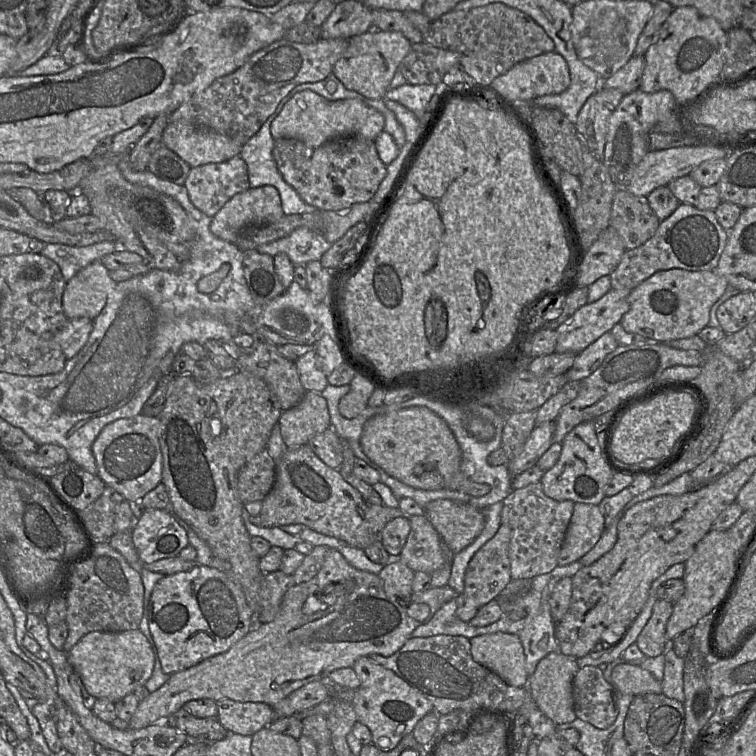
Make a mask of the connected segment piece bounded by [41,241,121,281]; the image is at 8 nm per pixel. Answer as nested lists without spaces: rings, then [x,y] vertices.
[[[104,241],[87,246],[69,246],[65,244],[47,243],[41,254],[50,258],[61,269],[66,281],[69,281],[78,271],[100,260],[103,256],[121,249],[115,242]]]

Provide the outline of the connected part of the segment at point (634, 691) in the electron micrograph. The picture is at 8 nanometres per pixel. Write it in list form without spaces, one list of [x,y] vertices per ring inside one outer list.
[[[619,664],[612,670],[611,676],[616,687],[623,694],[636,696],[645,693],[662,693],[661,681],[640,665]]]

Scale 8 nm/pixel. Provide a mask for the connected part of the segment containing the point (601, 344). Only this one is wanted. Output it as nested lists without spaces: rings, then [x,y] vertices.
[[[611,331],[604,333],[596,341],[576,354],[571,368],[565,373],[568,381],[583,380],[592,374],[605,357],[619,346]]]

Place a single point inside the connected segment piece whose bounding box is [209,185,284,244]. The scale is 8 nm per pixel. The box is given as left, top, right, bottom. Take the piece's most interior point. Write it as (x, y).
(256, 206)

